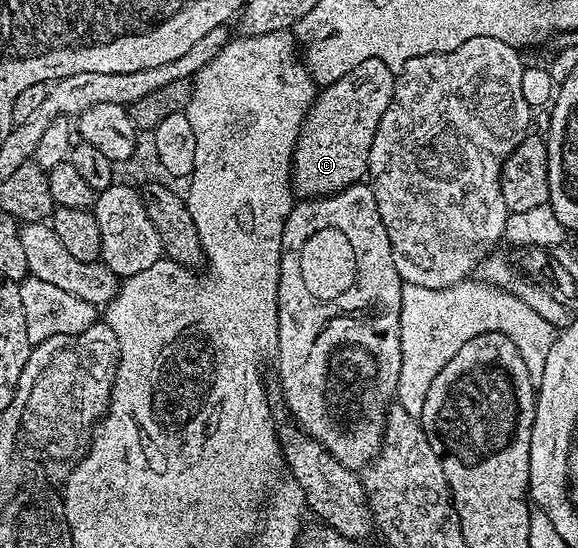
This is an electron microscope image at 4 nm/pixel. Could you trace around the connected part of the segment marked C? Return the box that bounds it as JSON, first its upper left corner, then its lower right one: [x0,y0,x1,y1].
[292,57,396,198]

